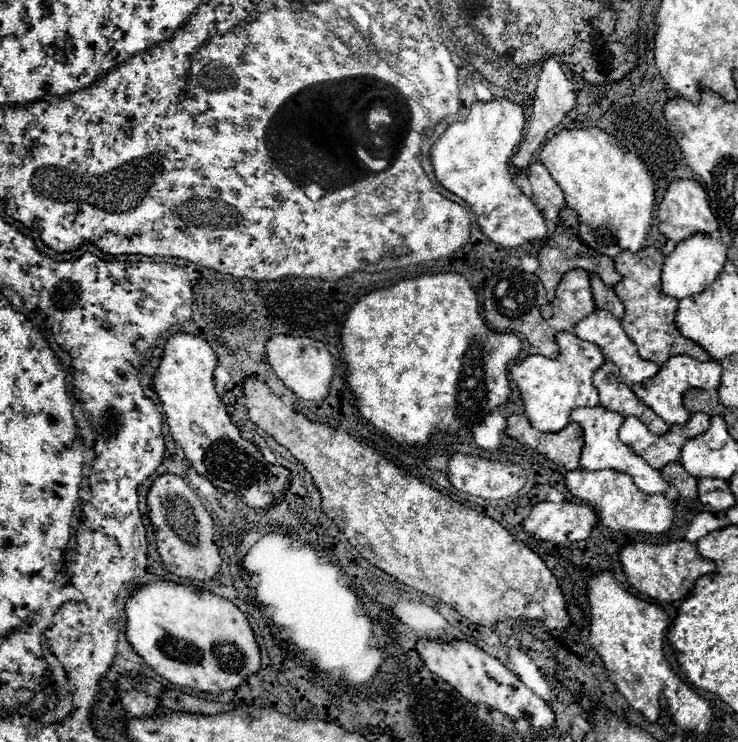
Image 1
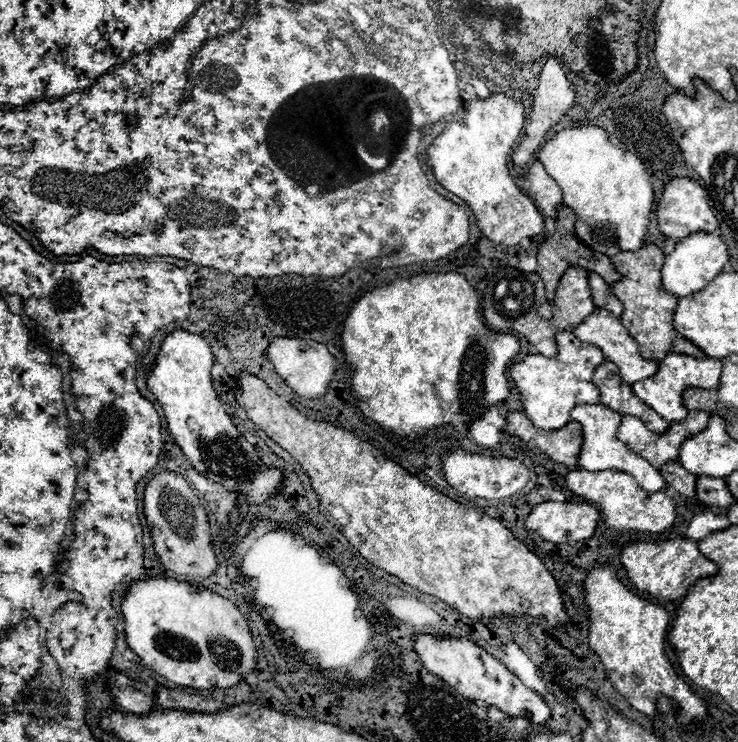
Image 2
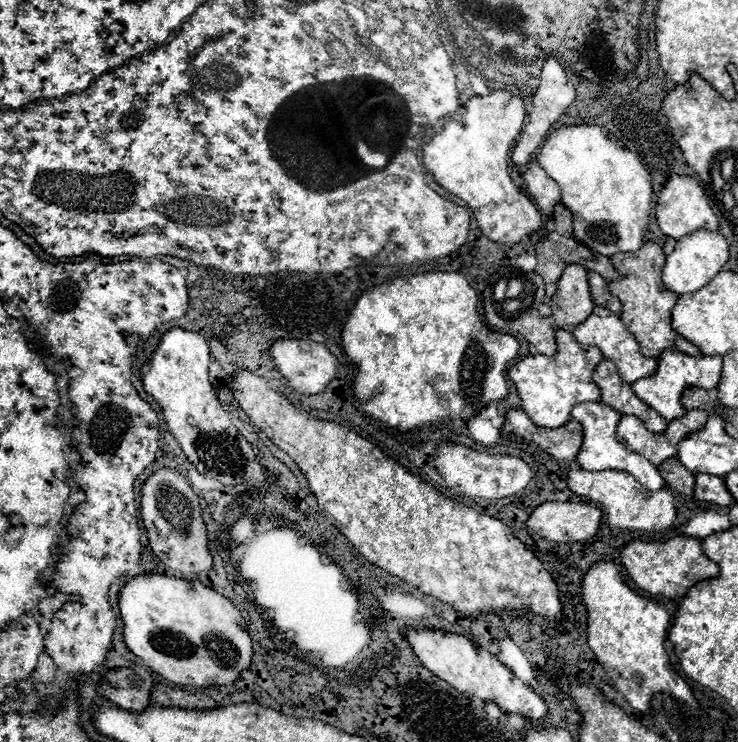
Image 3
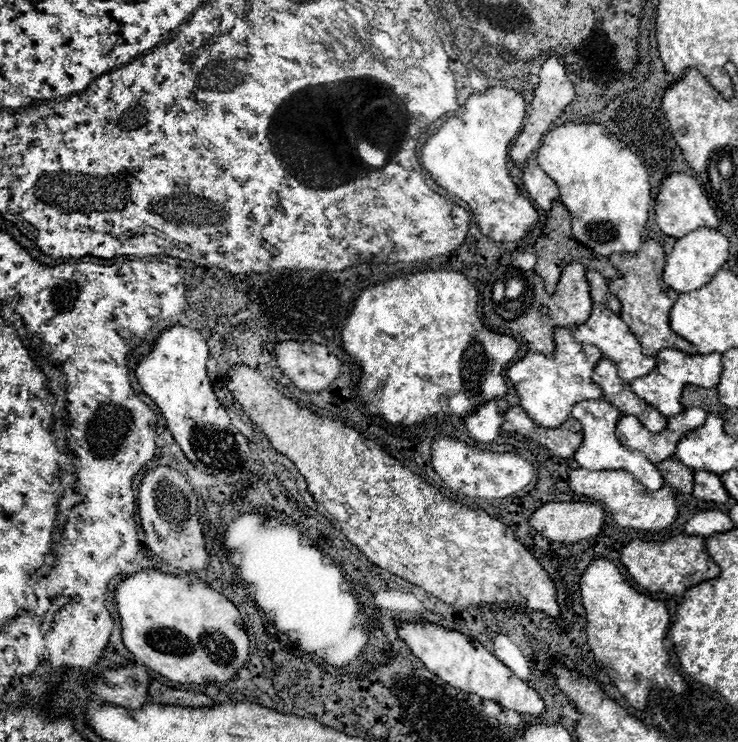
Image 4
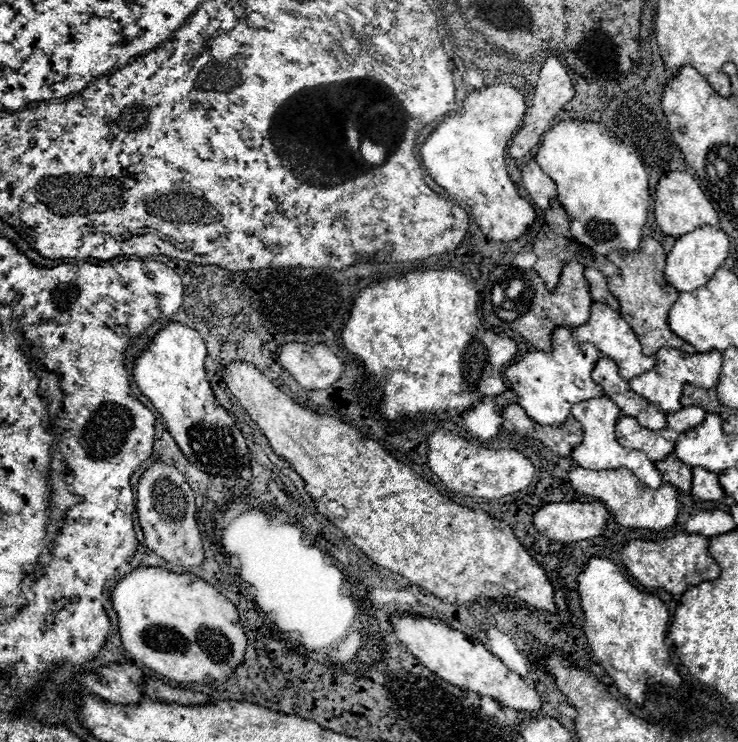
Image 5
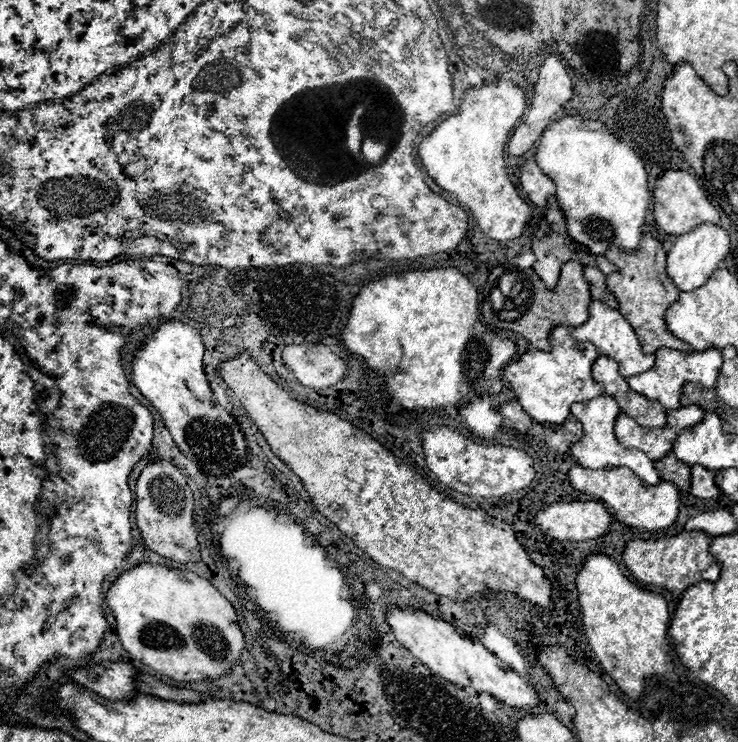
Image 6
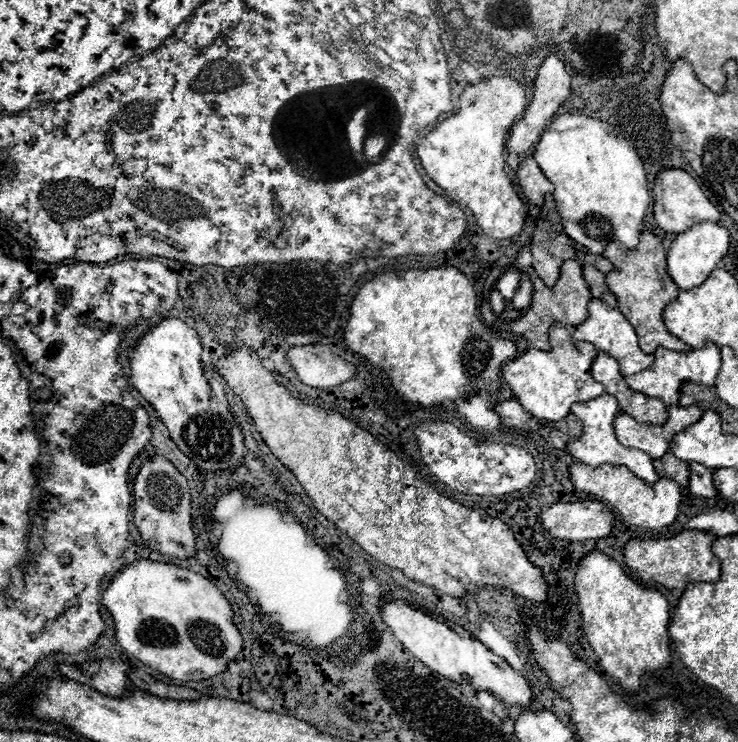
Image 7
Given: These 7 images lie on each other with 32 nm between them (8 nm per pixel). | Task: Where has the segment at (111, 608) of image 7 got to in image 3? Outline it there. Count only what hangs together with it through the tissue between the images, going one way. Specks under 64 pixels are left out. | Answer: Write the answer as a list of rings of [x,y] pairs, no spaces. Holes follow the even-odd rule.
[[[154,572],[130,578],[118,594],[124,644],[144,666],[176,684],[228,686],[252,662],[252,640],[238,608],[198,580]]]

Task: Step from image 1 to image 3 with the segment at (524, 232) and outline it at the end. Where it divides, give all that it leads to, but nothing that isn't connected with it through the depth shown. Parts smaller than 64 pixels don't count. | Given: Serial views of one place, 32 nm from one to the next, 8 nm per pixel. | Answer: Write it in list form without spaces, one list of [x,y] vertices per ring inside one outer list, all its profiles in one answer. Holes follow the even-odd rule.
[[[490,90],[486,96],[472,96],[464,106],[464,114],[448,120],[422,150],[422,162],[434,180],[450,194],[462,198],[470,206],[482,234],[498,244],[518,244],[542,226],[542,214],[520,192],[508,172],[508,156],[522,132],[524,116],[520,96],[506,90]]]

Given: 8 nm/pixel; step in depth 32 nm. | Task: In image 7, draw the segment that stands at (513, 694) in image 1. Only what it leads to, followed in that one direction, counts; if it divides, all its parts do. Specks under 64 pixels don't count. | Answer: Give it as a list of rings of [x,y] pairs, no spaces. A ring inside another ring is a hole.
[[[402,600],[384,602],[380,614],[384,624],[404,644],[404,648],[408,648],[420,662],[424,662],[430,670],[442,674],[444,678],[454,680],[458,684],[464,682],[474,690],[488,690],[496,694],[500,700],[504,700],[506,704],[526,706],[532,700],[532,690],[528,682],[514,668],[510,668],[500,656],[488,650],[480,640],[472,638],[472,634],[462,626],[456,626],[446,618],[434,620],[424,610],[406,606]]]

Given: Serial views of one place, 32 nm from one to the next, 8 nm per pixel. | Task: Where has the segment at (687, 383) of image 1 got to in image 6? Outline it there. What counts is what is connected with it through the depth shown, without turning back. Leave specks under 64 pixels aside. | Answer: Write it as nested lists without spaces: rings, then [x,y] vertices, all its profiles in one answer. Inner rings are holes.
[[[712,346],[706,350],[696,350],[696,352],[668,352],[668,348],[660,348],[660,352],[656,352],[654,356],[656,356],[656,364],[652,370],[642,372],[640,376],[632,376],[626,382],[634,392],[646,396],[648,400],[658,400],[666,410],[680,408],[680,392],[686,382],[714,386],[720,366],[722,366],[720,350]]]

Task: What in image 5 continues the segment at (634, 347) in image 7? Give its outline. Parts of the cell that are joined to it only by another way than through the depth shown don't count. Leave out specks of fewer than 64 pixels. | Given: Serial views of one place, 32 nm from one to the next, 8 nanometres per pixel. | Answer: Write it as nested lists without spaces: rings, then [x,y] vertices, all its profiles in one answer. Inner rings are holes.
[[[594,302],[590,306],[590,318],[588,318],[588,322],[582,324],[580,328],[574,328],[572,330],[572,336],[578,342],[590,342],[590,344],[594,344],[606,358],[612,358],[618,364],[620,376],[624,380],[630,380],[634,376],[640,376],[640,374],[652,370],[654,364],[656,364],[654,356],[644,356],[642,354],[642,346],[640,346],[636,334],[632,332],[630,324],[618,312],[614,312],[612,308],[608,308],[602,302]]]

